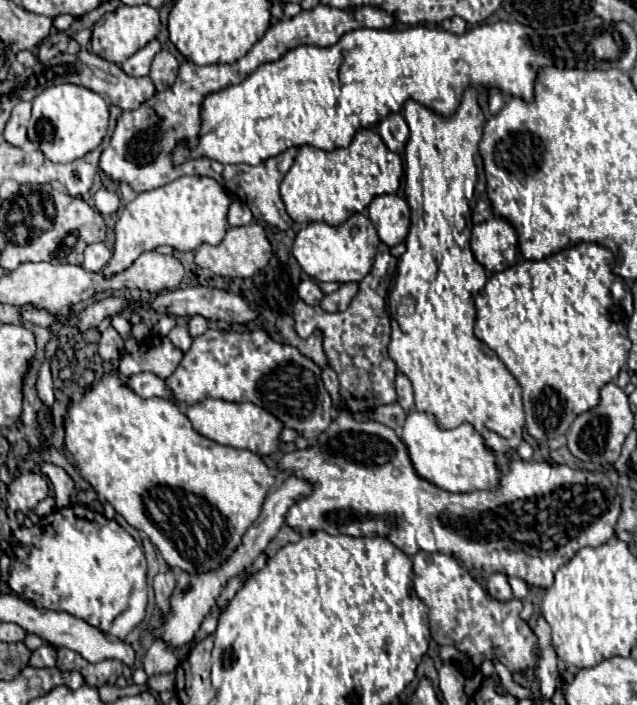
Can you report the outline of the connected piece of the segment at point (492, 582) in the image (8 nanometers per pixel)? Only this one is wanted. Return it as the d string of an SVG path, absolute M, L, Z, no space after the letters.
M493 573L487 577L487 591L497 599L497 601L511 601L513 593L507 583L507 577L501 573Z

